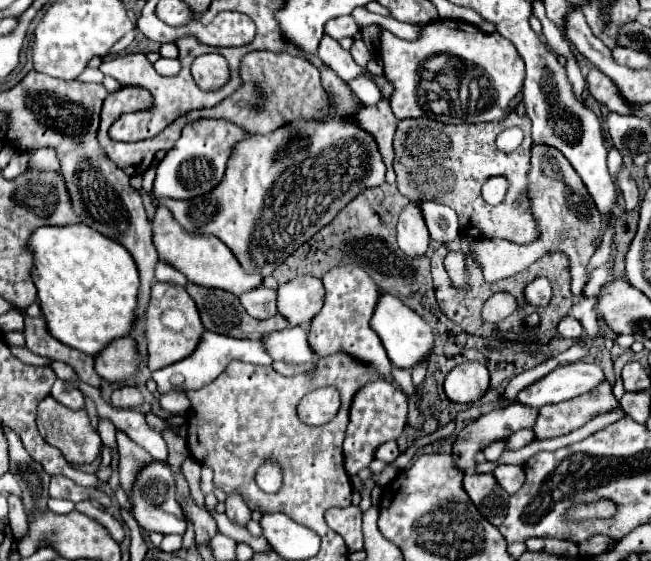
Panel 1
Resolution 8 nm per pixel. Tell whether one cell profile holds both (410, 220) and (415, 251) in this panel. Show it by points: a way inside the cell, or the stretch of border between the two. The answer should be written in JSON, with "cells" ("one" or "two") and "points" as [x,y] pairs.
{"cells":"one","points":[[409,236]]}

